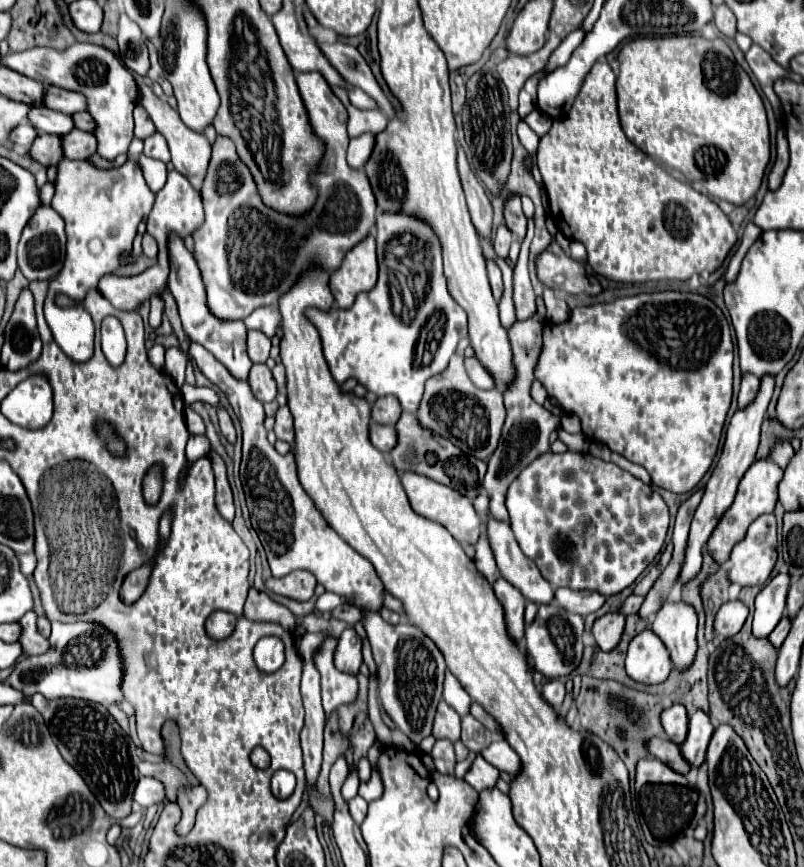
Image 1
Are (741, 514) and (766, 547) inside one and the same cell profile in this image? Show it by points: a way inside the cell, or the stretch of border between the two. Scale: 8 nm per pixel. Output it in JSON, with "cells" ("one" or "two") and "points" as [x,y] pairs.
{"cells":"two","points":[[729,559],[734,545],[737,545],[744,539],[750,525],[759,516],[773,514]]}

